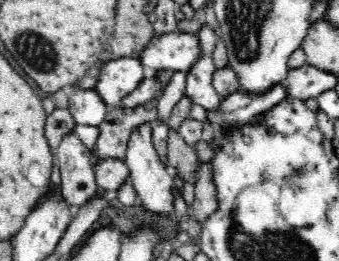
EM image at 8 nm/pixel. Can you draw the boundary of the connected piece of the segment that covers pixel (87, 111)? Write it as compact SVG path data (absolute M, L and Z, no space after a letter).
M77 88L69 99L69 111L79 125L100 126L110 108L95 89Z

